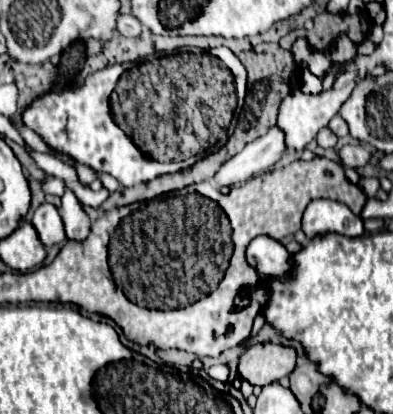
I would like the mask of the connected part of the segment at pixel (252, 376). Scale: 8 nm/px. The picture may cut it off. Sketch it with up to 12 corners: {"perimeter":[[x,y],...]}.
{"perimeter":[[274,343],[252,345],[238,375],[268,385],[290,375],[296,349]]}

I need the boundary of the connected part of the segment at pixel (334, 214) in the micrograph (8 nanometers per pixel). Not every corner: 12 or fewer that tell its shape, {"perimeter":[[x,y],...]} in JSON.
{"perimeter":[[316,199],[304,211],[308,239],[362,237],[362,219],[346,205]]}

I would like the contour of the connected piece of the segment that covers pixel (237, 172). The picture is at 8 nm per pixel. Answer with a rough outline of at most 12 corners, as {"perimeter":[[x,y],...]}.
{"perimeter":[[282,129],[230,157],[218,185],[244,183],[270,169],[286,151]]}

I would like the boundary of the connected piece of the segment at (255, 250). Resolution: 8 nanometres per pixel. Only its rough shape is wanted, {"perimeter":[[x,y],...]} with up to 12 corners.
{"perimeter":[[256,237],[248,263],[264,277],[290,279],[292,255],[272,237]]}

